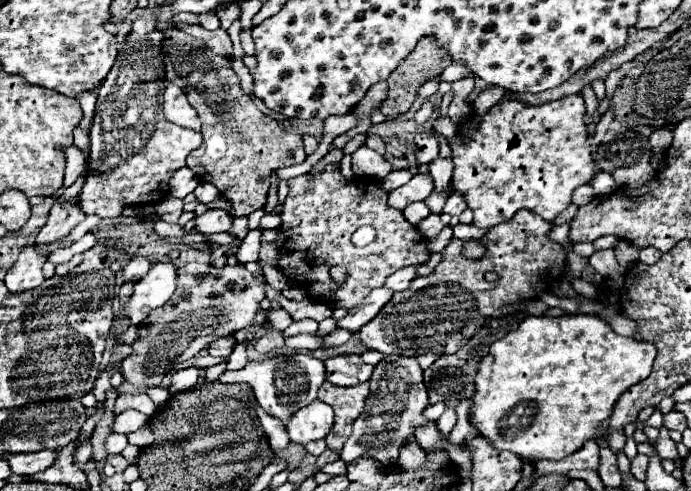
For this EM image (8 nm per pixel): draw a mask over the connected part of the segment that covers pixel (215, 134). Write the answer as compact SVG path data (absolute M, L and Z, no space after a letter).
M158 23L164 33L164 65L166 79L176 83L188 97L202 121L202 145L188 155L188 167L194 175L216 185L222 197L230 201L232 217L246 217L262 209L270 189L270 175L288 165L304 163L304 143L300 135L284 131L272 117L264 115L254 101L240 89L240 79L230 67L230 59L210 51L204 41Z

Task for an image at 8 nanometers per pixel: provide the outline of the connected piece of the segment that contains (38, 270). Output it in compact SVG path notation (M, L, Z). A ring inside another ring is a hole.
M30 249L22 251L18 261L6 273L6 279L4 279L6 287L12 293L22 293L38 287L44 281L42 265L44 265L44 259L40 259L36 251L30 251Z

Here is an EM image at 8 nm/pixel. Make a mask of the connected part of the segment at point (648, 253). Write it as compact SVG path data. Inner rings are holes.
M644 247L644 249L640 249L640 261L646 263L646 265L654 265L660 257L662 257L662 253L656 251L654 247Z

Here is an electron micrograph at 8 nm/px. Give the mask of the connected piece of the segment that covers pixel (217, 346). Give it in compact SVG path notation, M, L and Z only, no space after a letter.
M228 335L228 337L224 337L224 339L216 339L216 343L212 343L212 345L208 347L208 353L210 353L212 357L228 357L228 355L232 353L234 345L236 345L234 335Z

